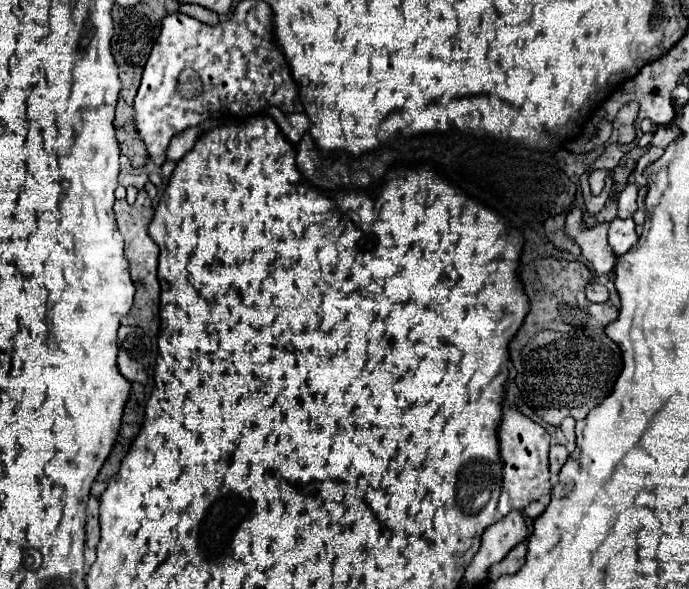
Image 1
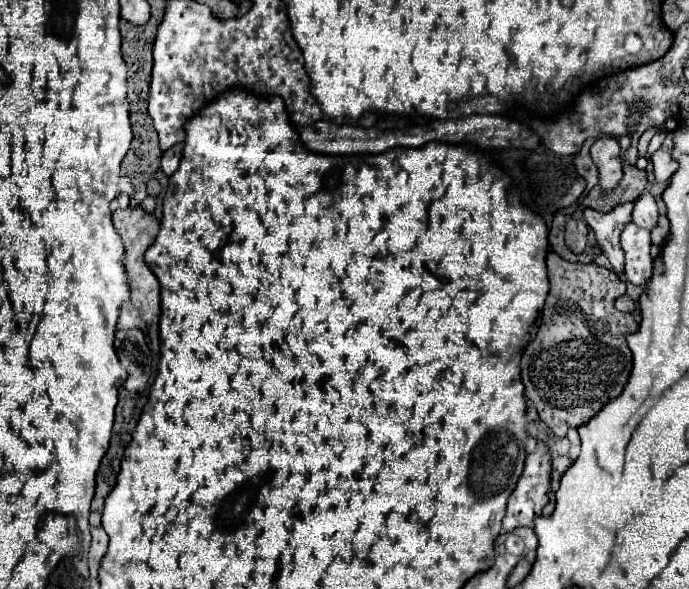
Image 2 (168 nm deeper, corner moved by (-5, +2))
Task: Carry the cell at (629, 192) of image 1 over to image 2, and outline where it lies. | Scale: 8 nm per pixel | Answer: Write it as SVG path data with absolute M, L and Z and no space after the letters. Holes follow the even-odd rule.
M644 192L634 200L634 210L632 210L632 222L636 226L642 226L646 230L650 230L656 224L658 218L658 208L656 202L652 198L652 194Z

